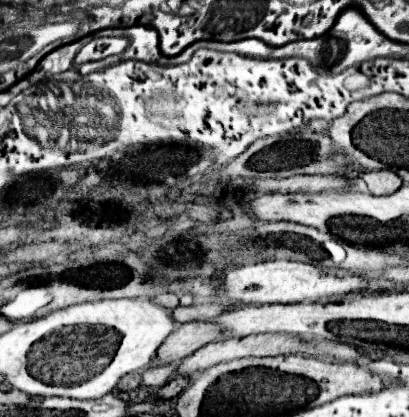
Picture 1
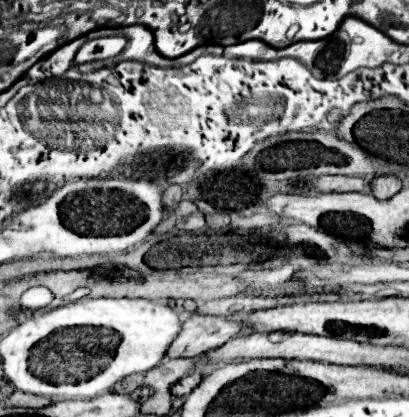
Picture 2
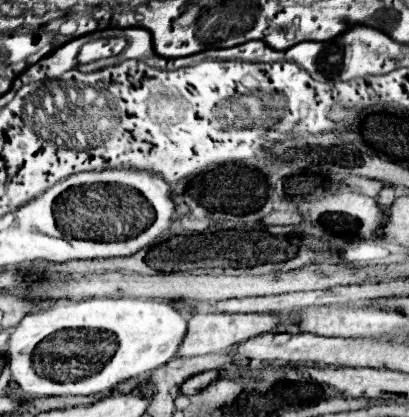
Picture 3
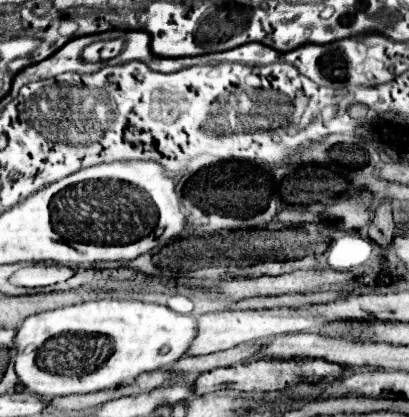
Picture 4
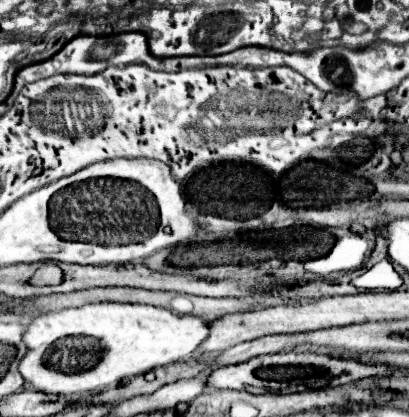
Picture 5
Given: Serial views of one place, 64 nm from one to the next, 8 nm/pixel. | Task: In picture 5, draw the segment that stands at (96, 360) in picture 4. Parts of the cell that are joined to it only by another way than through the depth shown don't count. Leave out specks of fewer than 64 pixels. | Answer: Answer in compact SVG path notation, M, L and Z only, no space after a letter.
M114 302L38 314L26 326L28 352L20 362L20 374L34 390L60 396L102 392L158 366L190 358L208 338L210 322L204 316L178 316L166 308Z

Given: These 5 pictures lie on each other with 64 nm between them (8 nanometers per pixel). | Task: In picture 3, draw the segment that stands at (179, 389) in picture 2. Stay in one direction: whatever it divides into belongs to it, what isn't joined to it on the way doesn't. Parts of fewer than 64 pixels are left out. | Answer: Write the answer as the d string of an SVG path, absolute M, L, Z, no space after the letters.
M208 370L208 372L200 372L200 374L196 374L196 376L192 376L192 378L188 378L184 384L182 384L182 394L186 394L186 396L192 396L192 394L198 394L200 390L204 390L206 386L210 386L212 382L216 382L218 378L220 378L220 374L224 374L226 370Z

